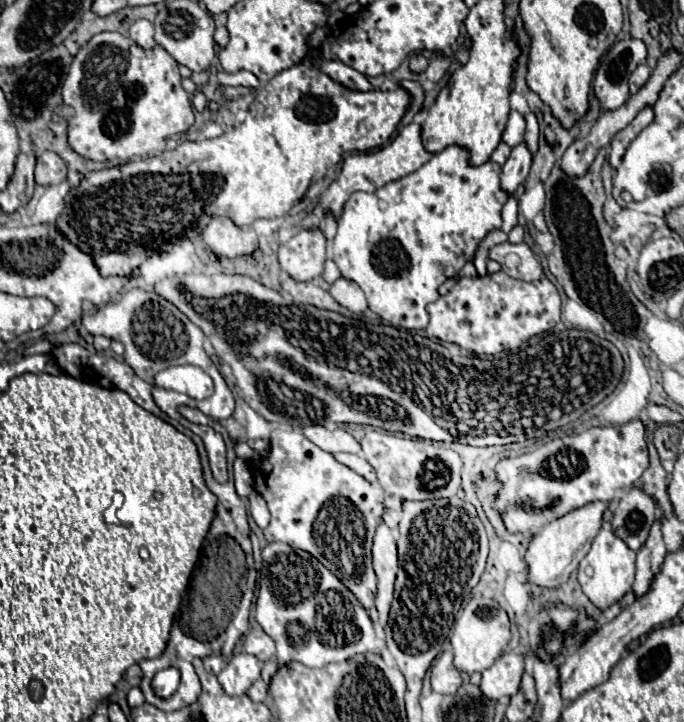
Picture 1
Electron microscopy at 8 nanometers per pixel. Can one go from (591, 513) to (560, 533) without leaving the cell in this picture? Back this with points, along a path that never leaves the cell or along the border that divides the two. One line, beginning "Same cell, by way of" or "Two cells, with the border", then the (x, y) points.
Same cell, by way of (572, 531)

